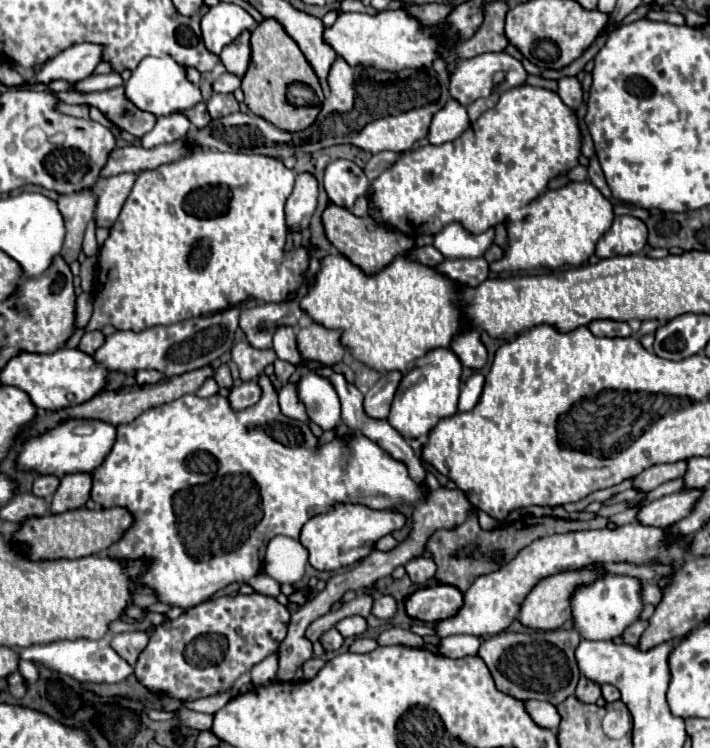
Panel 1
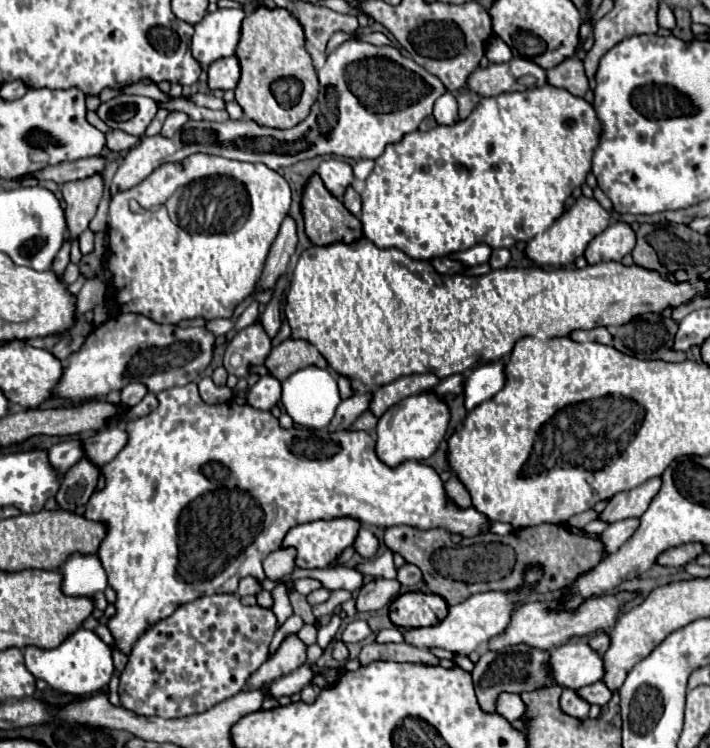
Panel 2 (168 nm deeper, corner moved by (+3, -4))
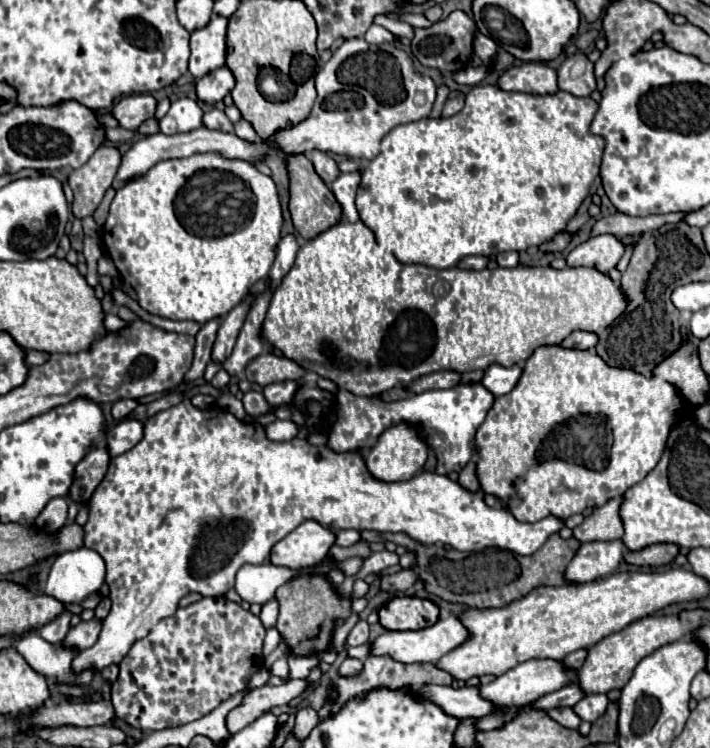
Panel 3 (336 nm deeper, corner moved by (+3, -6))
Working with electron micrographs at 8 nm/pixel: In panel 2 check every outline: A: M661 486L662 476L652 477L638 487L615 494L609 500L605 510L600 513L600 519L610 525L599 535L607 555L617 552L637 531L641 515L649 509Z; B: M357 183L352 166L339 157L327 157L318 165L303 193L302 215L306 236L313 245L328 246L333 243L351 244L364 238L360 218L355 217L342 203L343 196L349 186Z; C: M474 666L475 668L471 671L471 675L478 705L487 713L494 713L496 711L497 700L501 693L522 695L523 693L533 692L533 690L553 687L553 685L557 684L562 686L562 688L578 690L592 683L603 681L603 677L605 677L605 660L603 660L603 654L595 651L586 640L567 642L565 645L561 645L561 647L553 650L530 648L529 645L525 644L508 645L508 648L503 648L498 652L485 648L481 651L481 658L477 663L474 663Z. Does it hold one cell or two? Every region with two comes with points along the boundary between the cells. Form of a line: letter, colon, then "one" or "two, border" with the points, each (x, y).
A: two, border (639, 518), (628, 516), (610, 524)
B: two, border (317, 173), (324, 186), (341, 200)
C: two, border (552, 650), (549, 654), (550, 674), (558, 683)

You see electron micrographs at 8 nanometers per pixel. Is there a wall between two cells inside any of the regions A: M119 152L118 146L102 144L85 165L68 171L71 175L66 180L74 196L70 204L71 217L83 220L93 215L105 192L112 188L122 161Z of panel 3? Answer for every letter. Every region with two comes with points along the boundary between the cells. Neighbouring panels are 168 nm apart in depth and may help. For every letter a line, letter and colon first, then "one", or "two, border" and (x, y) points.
A: one

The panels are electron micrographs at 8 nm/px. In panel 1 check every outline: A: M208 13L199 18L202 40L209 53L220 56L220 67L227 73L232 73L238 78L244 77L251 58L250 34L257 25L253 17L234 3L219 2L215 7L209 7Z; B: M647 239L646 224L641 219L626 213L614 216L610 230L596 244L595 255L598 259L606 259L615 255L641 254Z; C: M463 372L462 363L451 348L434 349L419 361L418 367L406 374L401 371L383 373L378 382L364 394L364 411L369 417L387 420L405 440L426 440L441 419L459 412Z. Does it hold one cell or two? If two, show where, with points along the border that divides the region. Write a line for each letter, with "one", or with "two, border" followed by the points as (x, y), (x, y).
A: two, border (250, 32), (243, 31), (219, 54)
B: one
C: two, border (403, 374), (391, 400), (387, 419)

